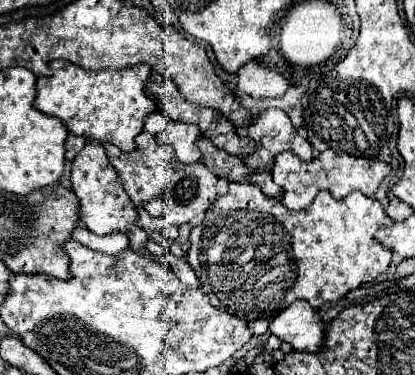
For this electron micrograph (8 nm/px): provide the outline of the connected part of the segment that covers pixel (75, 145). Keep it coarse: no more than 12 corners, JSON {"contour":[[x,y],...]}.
{"contour":[[84,137],[66,139],[66,159],[72,161],[86,145]]}

